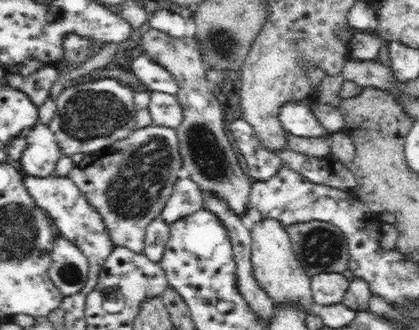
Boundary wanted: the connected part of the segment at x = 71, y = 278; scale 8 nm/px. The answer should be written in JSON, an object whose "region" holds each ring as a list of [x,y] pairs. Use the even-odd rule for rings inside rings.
{"region":[[[60,236],[54,241],[51,257],[49,275],[58,290],[65,297],[78,292],[88,278],[86,257]]]}

